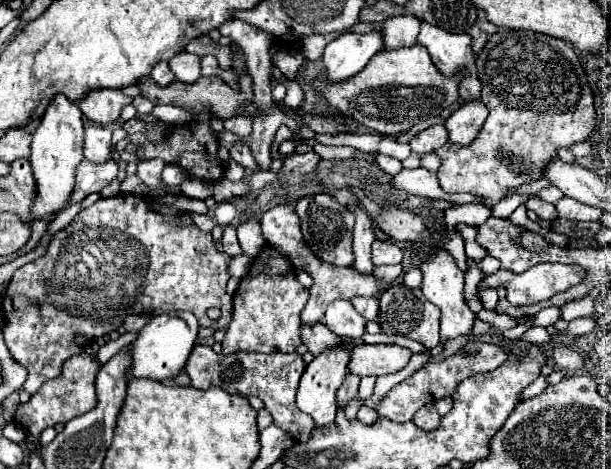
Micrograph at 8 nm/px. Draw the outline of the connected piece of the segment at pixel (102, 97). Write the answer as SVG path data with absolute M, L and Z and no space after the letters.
M92 90L92 96L82 98L78 102L78 108L88 120L108 126L118 122L122 108L130 102L132 98L122 94L122 90Z

